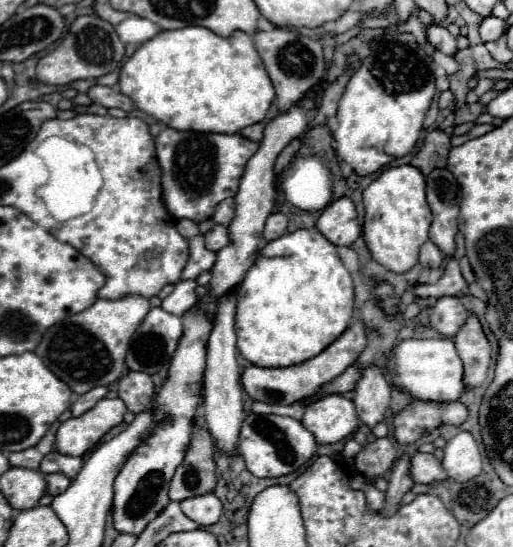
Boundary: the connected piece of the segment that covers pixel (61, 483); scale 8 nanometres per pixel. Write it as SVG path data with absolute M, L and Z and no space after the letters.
M53 473L53 475L47 475L47 495L51 495L51 497L55 497L55 495L59 495L59 493L63 493L67 487L69 487L69 479L65 477L65 475L61 475L61 473Z

